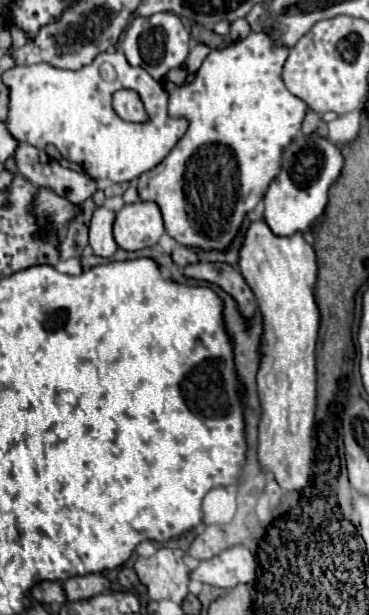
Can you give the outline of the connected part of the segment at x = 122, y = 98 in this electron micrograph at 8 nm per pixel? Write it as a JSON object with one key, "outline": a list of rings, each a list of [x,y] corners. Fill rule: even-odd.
{"outline":[[[123,89],[113,95],[113,109],[123,121],[131,121],[131,123],[147,121],[145,107],[143,107],[139,95],[131,89]]]}

